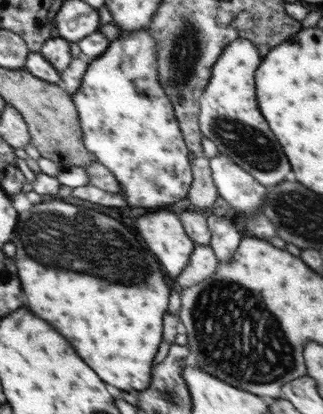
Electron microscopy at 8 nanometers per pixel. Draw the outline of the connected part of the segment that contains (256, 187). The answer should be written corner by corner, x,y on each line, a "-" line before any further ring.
226,154
210,158
210,171
220,202
247,214
259,212
268,187
235,164

